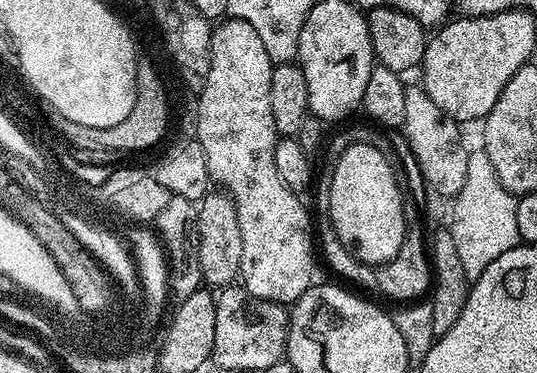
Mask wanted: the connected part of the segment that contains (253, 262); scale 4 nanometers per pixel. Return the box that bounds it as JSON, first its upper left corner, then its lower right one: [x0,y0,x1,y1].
[194,16,317,304]

